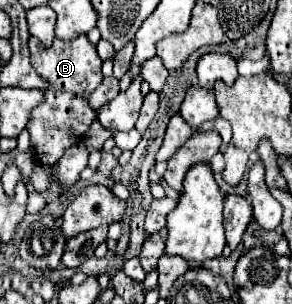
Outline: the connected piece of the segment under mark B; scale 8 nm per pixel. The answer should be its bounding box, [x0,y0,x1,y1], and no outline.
[26,34,102,166]

